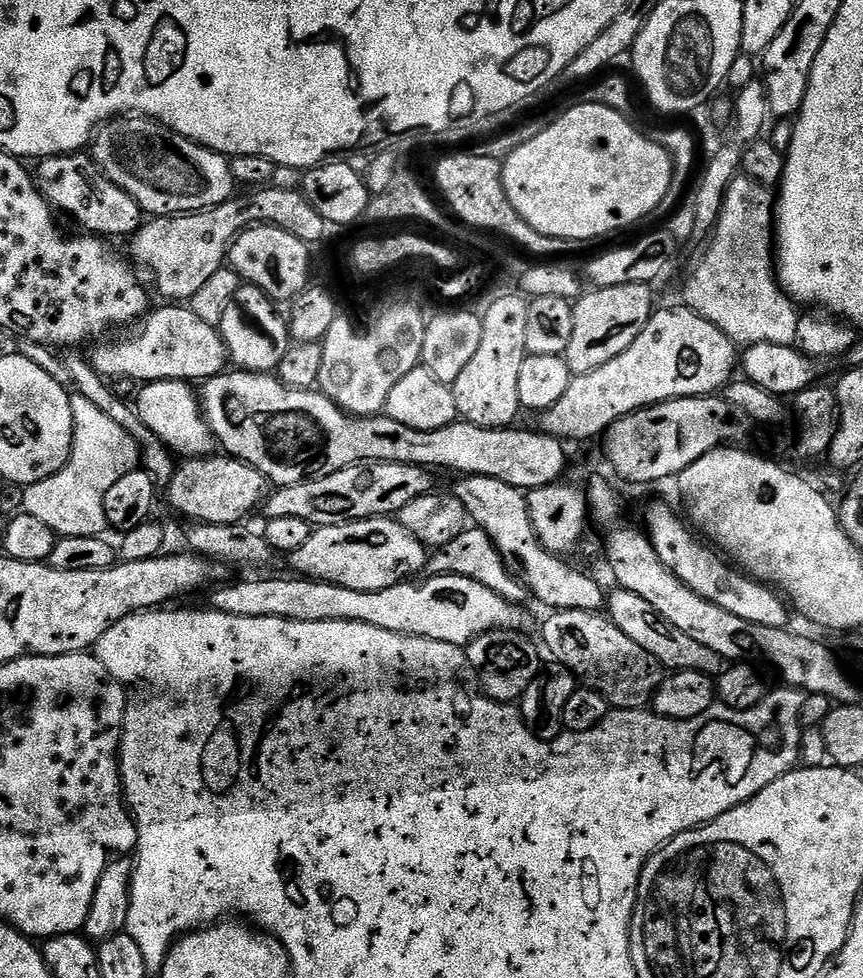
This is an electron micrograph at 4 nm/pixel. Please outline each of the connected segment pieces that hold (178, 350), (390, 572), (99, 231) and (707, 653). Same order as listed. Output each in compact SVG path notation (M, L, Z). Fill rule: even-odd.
M164 306L149 311L146 319L139 325L140 332L133 334L129 340L116 340L113 344L104 344L93 356L90 363L101 376L109 381L140 380L151 382L154 380L183 380L185 382L203 382L211 376L221 375L229 363L228 347L215 327L212 328L196 312L191 312L188 306Z
M375 516L369 520L355 520L338 526L317 527L306 538L298 550L290 554L292 560L291 571L306 580L321 580L338 586L346 586L346 590L386 590L390 586L407 581L415 572L423 573L428 567L429 549L422 542L414 538L412 532L400 524L399 519L387 516Z
M79 152L66 156L51 156L41 159L34 170L36 187L55 211L72 216L79 224L79 231L89 236L113 238L112 236L135 236L141 224L145 223L146 214L110 178L106 178L96 165L91 155Z
M616 590L613 596L611 593L606 600L606 615L614 626L618 626L618 630L622 630L622 634L626 634L626 638L634 638L634 642L638 642L638 646L642 646L642 650L650 653L653 660L665 669L709 674L721 671L722 661L714 650L702 646L702 642L694 642L694 638L682 634L682 630L670 626L670 622L666 622L666 618L662 618L662 614L646 602L646 598L638 598L638 594L623 590Z

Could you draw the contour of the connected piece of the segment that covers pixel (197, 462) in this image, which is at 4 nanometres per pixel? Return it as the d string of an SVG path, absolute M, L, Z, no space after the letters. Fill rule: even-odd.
M227 454L209 455L207 458L188 458L184 464L175 469L172 479L166 485L168 491L168 504L180 516L185 516L185 521L197 524L239 524L247 521L252 511L263 505L270 492L270 481L264 475L241 460L233 460Z

